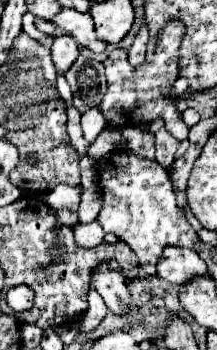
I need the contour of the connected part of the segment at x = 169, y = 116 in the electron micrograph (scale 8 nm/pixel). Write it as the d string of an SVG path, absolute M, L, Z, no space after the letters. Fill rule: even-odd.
M176 48L170 50L174 56L172 60L168 60L170 56L166 56L166 50L158 50L154 62L150 64L142 64L138 68L132 68L128 62L128 54L126 50L114 50L106 60L104 60L104 68L106 68L106 78L108 78L108 90L104 94L104 100L100 104L100 112L104 114L106 122L110 128L128 128L128 126L140 126L144 122L152 122L156 118L164 118L166 120L166 130L178 138L178 140L186 140L188 138L188 126L182 120L182 114L176 110L176 100L162 96L162 90L172 86L172 82L178 76L178 54Z

